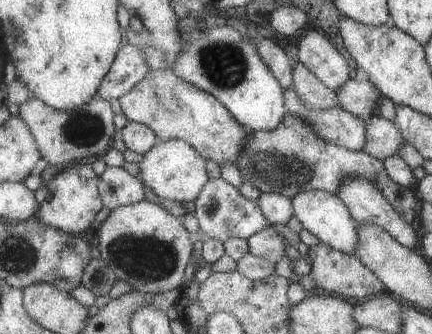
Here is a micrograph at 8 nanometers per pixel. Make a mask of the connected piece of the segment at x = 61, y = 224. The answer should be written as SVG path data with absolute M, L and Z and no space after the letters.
M77 164L58 173L47 186L47 197L41 203L36 215L44 223L72 235L82 235L88 231L98 213L105 207L100 195L100 176L94 173L89 164Z

